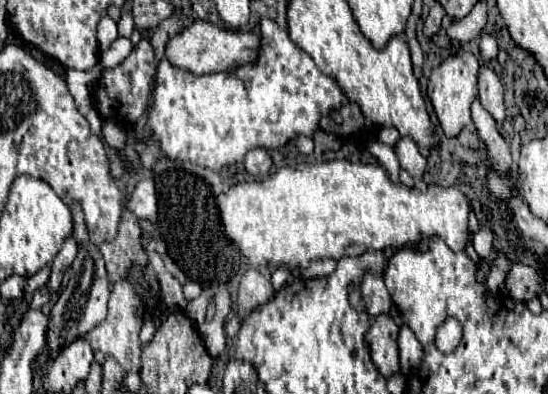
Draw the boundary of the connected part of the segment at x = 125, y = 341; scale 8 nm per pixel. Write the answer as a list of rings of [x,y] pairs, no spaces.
[[[122,280],[118,284],[114,284],[112,294],[110,294],[110,302],[108,302],[108,318],[104,318],[94,330],[90,330],[90,334],[86,334],[86,342],[98,342],[98,350],[112,356],[120,366],[130,366],[132,372],[140,370],[140,340],[138,340],[138,332],[142,328],[142,320],[136,316],[136,310],[142,306],[142,300],[138,296],[138,292],[132,288],[132,284],[128,280]]]

